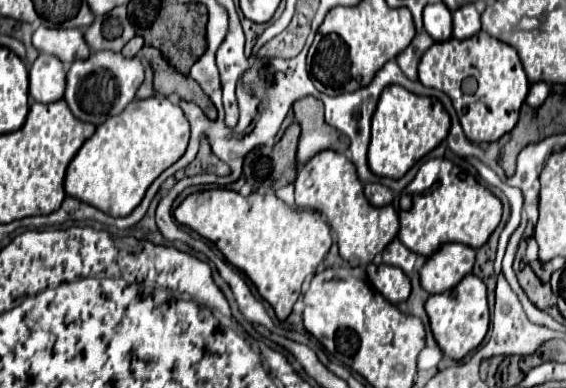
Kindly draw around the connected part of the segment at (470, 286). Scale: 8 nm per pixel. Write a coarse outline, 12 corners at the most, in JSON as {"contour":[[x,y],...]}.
{"contour":[[473,273],[429,295],[425,311],[455,361],[489,329],[487,289]]}

